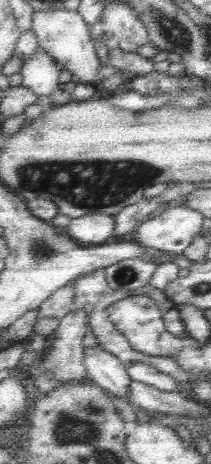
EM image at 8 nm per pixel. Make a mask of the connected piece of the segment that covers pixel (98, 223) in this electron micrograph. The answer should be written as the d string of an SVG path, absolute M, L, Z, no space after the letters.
M105 212L84 214L72 219L64 229L66 234L77 244L84 247L102 245L114 236L115 217Z

